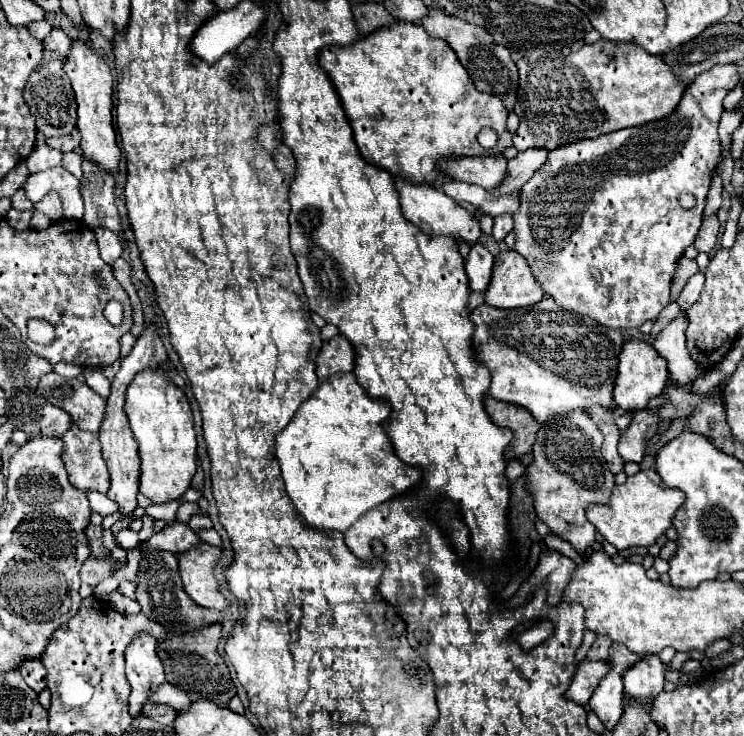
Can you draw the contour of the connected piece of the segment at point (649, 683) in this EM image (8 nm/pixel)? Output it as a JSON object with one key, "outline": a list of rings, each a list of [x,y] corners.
{"outline":[[[647,655],[623,675],[623,691],[635,701],[647,701],[663,691],[665,665],[657,655]]]}

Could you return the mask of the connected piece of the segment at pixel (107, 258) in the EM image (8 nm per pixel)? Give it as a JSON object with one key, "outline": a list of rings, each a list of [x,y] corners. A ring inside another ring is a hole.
{"outline":[[[101,227],[101,229],[93,229],[95,237],[97,237],[97,245],[101,251],[101,259],[111,265],[119,255],[121,255],[121,243],[117,239],[117,235],[113,235],[113,231]],[[107,251],[107,253],[105,253]]]}

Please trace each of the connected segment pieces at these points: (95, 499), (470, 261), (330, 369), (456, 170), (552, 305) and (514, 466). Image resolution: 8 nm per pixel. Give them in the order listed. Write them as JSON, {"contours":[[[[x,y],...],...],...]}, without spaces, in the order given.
{"contours":[[[[87,491],[87,499],[89,499],[89,503],[91,503],[91,511],[99,513],[101,517],[119,511],[119,505],[113,505],[113,501],[107,499],[107,493],[99,493],[99,491],[91,491],[91,493],[89,493],[89,491]]],[[[477,243],[471,247],[471,253],[465,261],[465,271],[469,275],[469,287],[473,291],[485,291],[489,287],[493,263],[495,263],[495,257],[483,245]]],[[[337,335],[323,343],[321,349],[321,381],[335,373],[347,373],[355,367],[355,349],[347,337]]],[[[503,153],[469,159],[445,159],[441,167],[445,167],[445,171],[449,171],[457,181],[475,183],[489,191],[503,185],[503,181],[509,177],[507,159]]],[[[551,297],[521,309],[497,309],[491,305],[479,305],[475,311],[471,311],[471,319],[475,323],[473,343],[479,349],[479,359],[487,363],[491,371],[489,393],[495,399],[519,403],[521,407],[529,409],[539,423],[547,423],[557,415],[565,417],[575,409],[589,411],[589,407],[595,403],[605,409],[615,405],[613,387],[617,377],[617,357],[623,345],[623,331],[603,327],[591,317],[567,311]]],[[[511,459],[509,463],[507,463],[507,477],[511,479],[511,481],[515,481],[517,477],[521,477],[525,473],[525,465],[519,461],[519,459]]]]}

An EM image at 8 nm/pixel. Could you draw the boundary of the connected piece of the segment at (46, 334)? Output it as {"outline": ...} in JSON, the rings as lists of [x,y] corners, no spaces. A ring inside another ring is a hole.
{"outline":[[[31,319],[27,324],[29,338],[39,344],[47,345],[55,337],[54,329],[43,320]]]}

